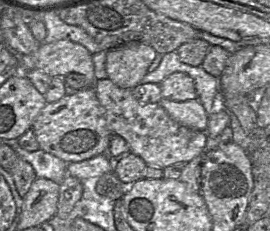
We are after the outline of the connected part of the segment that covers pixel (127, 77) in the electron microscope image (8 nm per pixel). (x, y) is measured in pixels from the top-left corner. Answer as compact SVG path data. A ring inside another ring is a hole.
M141 42L127 43L106 53L108 79L117 86L130 90L141 84L157 56L154 48Z

